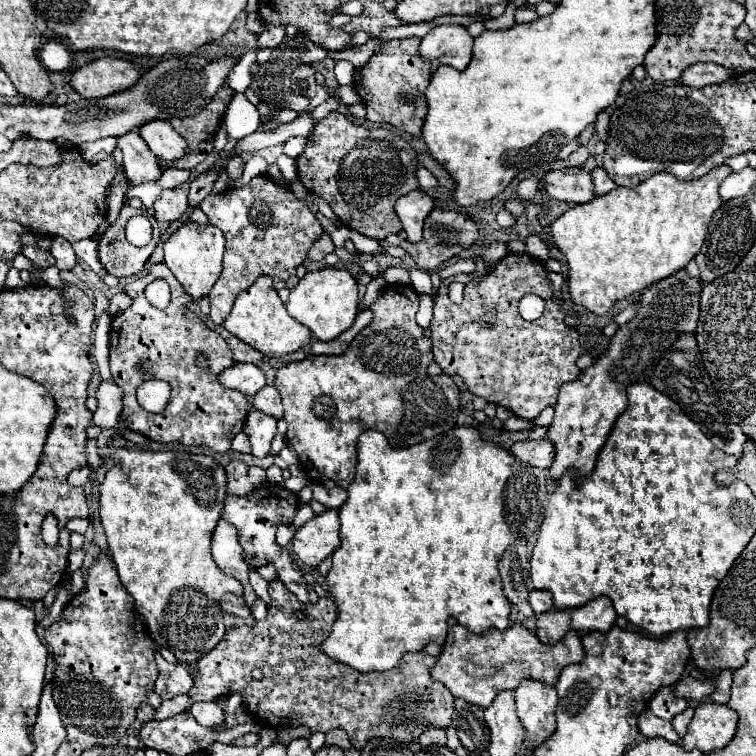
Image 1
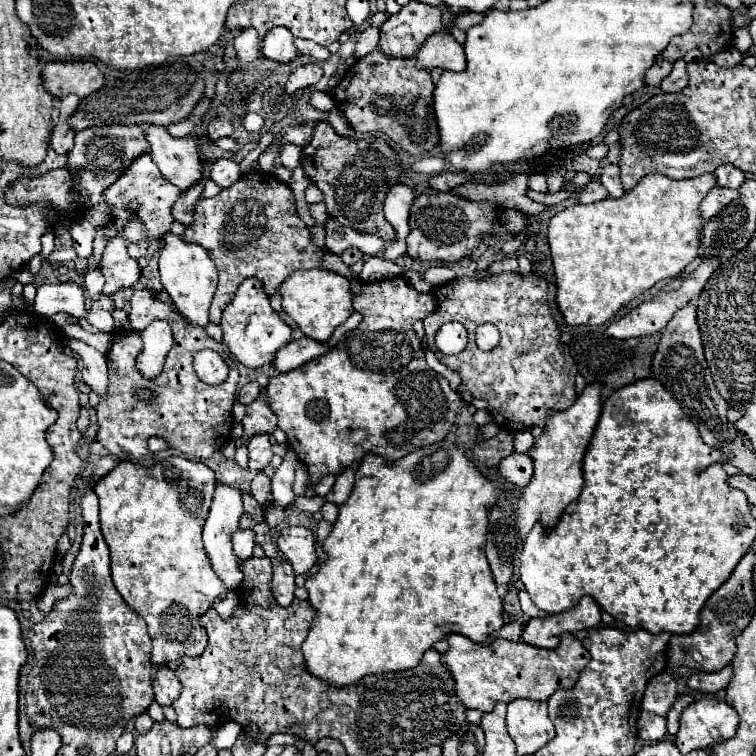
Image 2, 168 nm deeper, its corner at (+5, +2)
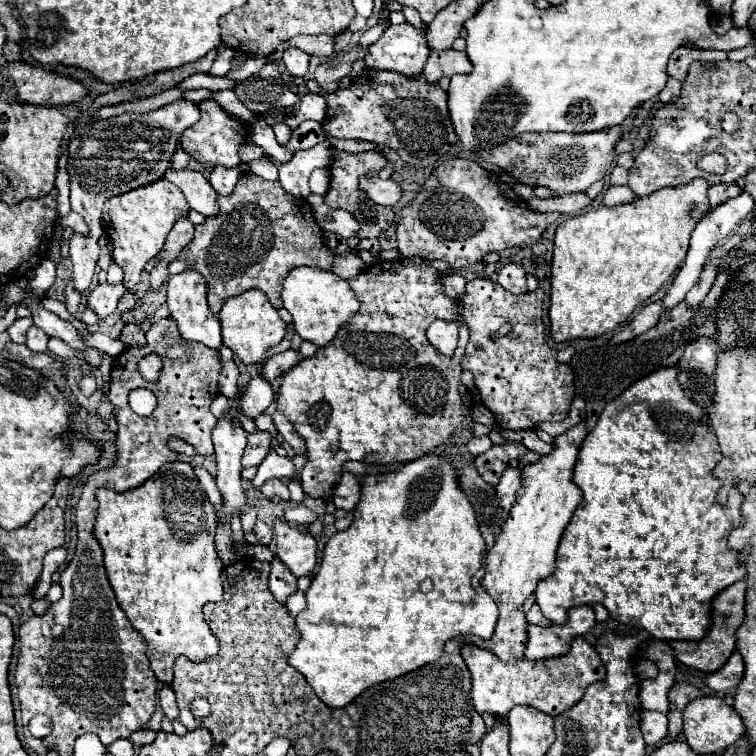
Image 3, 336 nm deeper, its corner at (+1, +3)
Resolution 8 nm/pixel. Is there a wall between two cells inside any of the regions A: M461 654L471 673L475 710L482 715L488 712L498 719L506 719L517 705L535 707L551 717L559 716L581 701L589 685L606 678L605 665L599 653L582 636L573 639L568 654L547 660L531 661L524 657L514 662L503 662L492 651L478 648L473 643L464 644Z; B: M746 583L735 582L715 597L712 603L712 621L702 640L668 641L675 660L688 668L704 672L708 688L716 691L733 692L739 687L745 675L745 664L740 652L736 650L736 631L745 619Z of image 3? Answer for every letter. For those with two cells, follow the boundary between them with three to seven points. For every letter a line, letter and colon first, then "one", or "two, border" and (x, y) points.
A: one
B: two, border (735, 649), (721, 667), (706, 675)

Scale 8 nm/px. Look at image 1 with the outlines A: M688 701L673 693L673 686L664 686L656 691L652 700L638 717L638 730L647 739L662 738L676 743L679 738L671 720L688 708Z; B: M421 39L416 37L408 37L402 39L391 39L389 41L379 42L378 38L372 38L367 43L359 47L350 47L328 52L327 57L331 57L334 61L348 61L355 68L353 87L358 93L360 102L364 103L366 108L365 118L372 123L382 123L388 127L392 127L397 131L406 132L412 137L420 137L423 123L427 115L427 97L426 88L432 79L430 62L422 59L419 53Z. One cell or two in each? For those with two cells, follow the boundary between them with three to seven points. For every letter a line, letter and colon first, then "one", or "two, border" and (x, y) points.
A: two, border (648, 707), (661, 718), (670, 721)
B: two, border (379, 42), (368, 61), (355, 69)

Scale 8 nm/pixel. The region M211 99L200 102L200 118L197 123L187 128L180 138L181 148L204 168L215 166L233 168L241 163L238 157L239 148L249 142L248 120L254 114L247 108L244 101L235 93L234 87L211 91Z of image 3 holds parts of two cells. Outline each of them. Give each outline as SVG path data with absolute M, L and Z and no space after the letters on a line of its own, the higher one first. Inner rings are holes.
M234 87L211 91L210 98L215 100L226 114L235 116L235 118L239 118L243 122L248 122L254 116L244 101L237 97Z
M207 99L200 102L200 118L197 123L187 128L180 138L181 148L204 168L213 169L215 166L233 168L241 163L238 157L239 148L249 142L248 124L226 114L215 100Z

